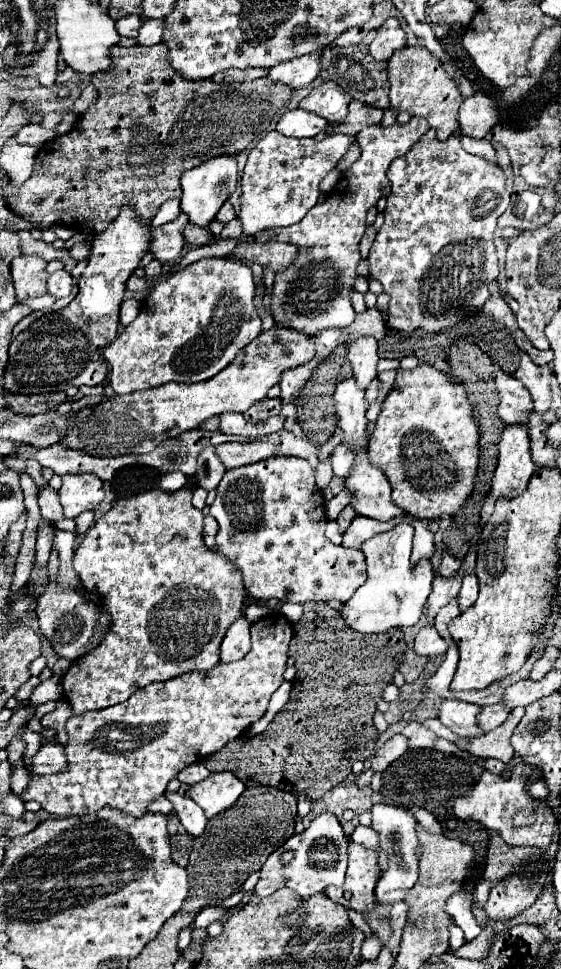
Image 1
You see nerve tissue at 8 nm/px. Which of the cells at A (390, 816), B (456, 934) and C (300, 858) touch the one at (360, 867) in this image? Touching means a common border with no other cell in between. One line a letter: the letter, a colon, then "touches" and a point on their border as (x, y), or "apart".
A: touches (375, 886)
B: apart
C: touches (345, 869)

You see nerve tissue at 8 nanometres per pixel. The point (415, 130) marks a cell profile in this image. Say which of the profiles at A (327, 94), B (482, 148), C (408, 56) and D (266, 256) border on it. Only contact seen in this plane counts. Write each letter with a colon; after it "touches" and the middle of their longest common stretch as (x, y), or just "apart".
A: apart
B: apart
C: touches (423, 121)
D: touches (283, 242)

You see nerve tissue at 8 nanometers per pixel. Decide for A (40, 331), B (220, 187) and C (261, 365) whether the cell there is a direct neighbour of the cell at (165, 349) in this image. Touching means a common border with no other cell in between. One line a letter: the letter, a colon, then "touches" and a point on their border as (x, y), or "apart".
A: touches (103, 355)
B: apart
C: touches (191, 382)

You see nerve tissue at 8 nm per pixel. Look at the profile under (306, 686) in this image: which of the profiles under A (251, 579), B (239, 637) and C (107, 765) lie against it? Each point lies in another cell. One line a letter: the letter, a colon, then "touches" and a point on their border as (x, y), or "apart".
A: touches (313, 602)
B: apart
C: touches (290, 640)

